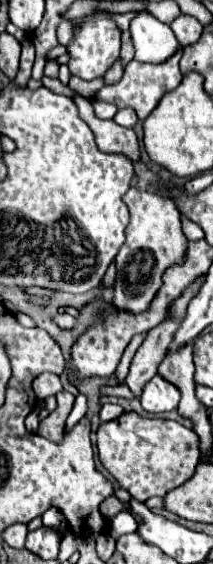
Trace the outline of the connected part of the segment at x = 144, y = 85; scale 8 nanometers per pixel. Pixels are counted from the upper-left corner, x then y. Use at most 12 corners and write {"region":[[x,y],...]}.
{"region":[[182,48],[166,64],[132,60],[92,96],[144,120],[182,80]]}

